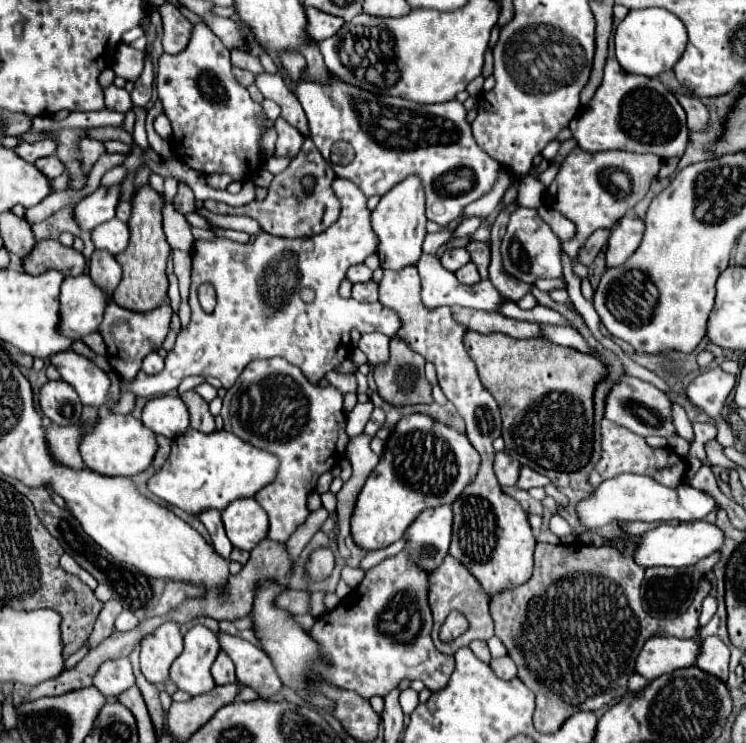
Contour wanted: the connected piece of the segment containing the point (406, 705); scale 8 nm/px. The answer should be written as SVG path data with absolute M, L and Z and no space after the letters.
M412 689L402 691L402 693L400 693L400 705L402 705L402 711L404 711L406 715L410 715L410 713L416 709L416 705L418 705L418 693L412 691Z

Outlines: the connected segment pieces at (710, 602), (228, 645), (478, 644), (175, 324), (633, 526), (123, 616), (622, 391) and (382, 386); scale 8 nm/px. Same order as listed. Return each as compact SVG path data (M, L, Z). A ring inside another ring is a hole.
M708 595L708 597L704 599L704 603L702 603L700 625L706 625L706 623L712 619L712 615L716 613L716 607L718 607L718 601L716 601L716 597L714 597L714 595Z
M218 633L218 639L220 647L234 661L236 677L240 683L252 687L262 699L270 699L274 693L282 689L274 665L270 663L268 655L262 649L258 649L250 641L224 633Z
M473 641L469 647L481 661L490 663L491 654L485 641Z
M174 315L174 317L172 317L172 327L170 327L170 333L166 335L164 345L162 345L166 351L172 351L174 341L176 341L176 337L178 337L178 331L180 331L180 319L178 319L178 315Z
M620 523L620 529L626 533L626 535L630 535L630 537L642 537L646 531L650 531L654 527L654 523Z
M122 611L118 615L118 619L116 619L116 631L122 631L122 633L124 631L132 631L136 625L138 625L138 619L128 611Z
M622 375L620 381L612 383L608 395L606 395L606 405L604 405L604 417L614 421L616 425L622 425L636 435L650 437L650 435L662 435L668 439L668 445L682 457L688 455L690 443L682 437L676 435L676 429L672 425L672 415L670 415L670 399L664 391L656 389L652 383L646 383L642 379Z
M392 337L390 339L390 361L386 365L378 365L374 367L374 381L378 385L378 393L380 397L394 405L418 405L418 403L432 403L432 385L428 383L426 375L424 375L424 357L414 353L402 339Z

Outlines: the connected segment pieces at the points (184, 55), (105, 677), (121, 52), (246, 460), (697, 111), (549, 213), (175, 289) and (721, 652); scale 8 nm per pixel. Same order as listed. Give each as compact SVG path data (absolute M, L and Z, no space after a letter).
M194 25L192 39L182 53L164 53L158 59L156 75L158 97L162 99L164 115L172 123L170 147L176 157L204 175L226 173L232 181L244 181L260 169L260 141L274 123L266 117L262 105L254 103L234 79L230 51L208 25Z
M120 657L120 659L102 663L98 673L94 675L94 687L98 687L106 697L120 695L132 685L136 685L136 677L132 673L132 665L128 657Z
M120 45L112 69L118 77L124 77L126 81L136 81L144 69L144 57L144 51L136 51L130 45Z
M190 427L182 437L172 441L172 451L166 463L148 479L146 485L156 497L184 509L186 513L198 515L206 509L222 511L234 499L252 497L260 487L274 479L276 469L278 459L274 455L252 447L228 431L202 435L202 431L194 431Z
M676 95L676 99L688 115L688 129L690 131L706 131L708 123L710 123L710 111L706 109L706 105L702 105L700 99L694 95Z
M542 205L540 209L538 209L538 213L540 213L540 217L552 227L552 231L562 239L562 241L570 241L572 237L574 237L574 221L568 221L568 219L564 219L564 215L560 215L560 211L552 211L550 207L546 207L546 205Z
M174 273L168 275L169 280L169 287L168 287L168 295L171 301L171 307L174 313L178 313L180 311L180 292L179 292L179 285L178 279Z
M712 635L702 641L702 653L696 663L702 671L726 683L728 681L728 661L730 661L730 649L720 641L720 637Z

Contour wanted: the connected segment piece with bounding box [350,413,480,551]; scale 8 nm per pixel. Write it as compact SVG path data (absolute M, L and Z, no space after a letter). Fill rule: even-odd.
M406 415L386 439L380 463L362 487L350 521L352 541L364 551L376 551L402 539L416 515L428 507L454 503L464 487L478 475L480 455L468 437L434 421L428 415Z

